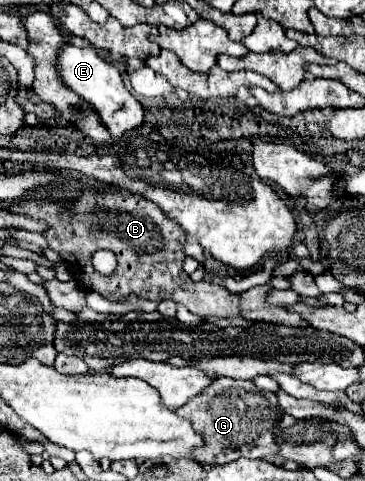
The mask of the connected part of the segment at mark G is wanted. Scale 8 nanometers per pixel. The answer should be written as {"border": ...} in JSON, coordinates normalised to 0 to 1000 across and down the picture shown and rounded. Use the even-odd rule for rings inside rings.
{"border":[[[600,784],[589,788],[551,821],[534,821],[507,846],[485,850],[485,863],[518,871],[534,896],[551,896],[562,921],[529,929],[529,954],[540,963],[600,967],[633,963],[655,950],[682,954],[748,954],[759,921],[748,896],[775,863],[775,850],[759,838],[753,817],[704,809],[688,792]]]}

